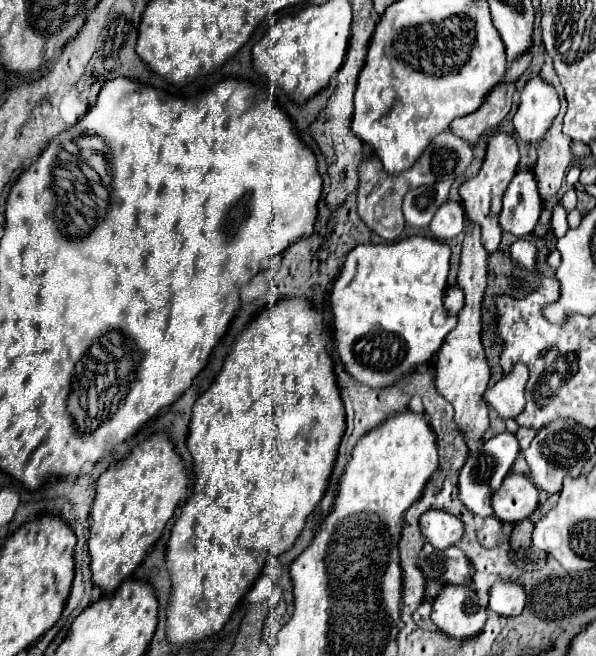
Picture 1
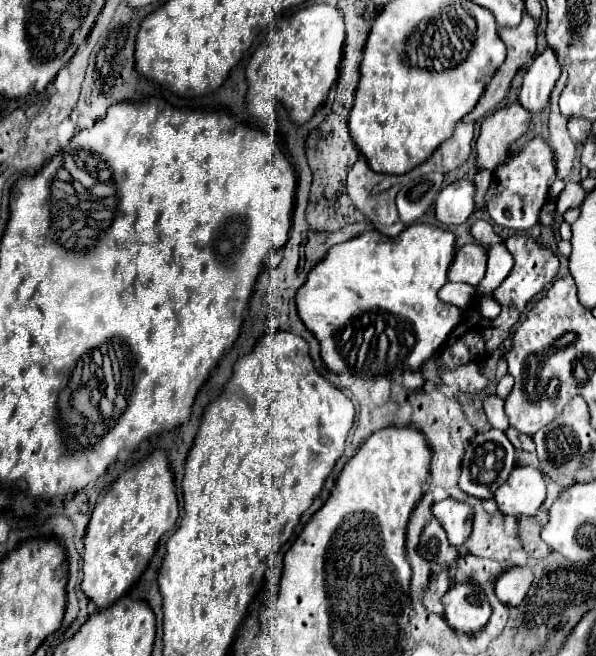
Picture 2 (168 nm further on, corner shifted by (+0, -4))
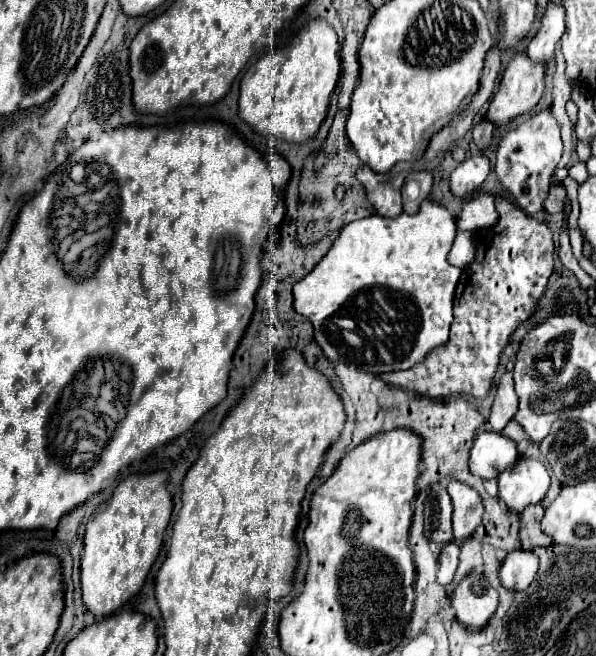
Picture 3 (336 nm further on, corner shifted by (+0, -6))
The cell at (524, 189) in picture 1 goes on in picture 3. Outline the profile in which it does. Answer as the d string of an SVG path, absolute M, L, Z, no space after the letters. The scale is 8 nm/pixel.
M550 108L532 114L528 120L512 124L502 136L496 152L494 170L502 188L510 194L510 198L528 214L536 214L542 210L544 200L548 196L552 174L562 156L562 140L560 126Z

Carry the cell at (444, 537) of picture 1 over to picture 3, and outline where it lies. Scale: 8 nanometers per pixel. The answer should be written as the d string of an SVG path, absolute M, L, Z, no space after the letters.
M450 478L448 492L454 504L454 516L452 516L454 540L462 542L468 536L472 536L474 530L480 526L484 506L482 506L480 494L456 478Z

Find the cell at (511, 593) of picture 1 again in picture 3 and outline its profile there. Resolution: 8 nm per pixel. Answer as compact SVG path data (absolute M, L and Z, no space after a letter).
M512 550L500 566L500 580L508 590L524 590L530 586L538 570L538 556L530 550Z

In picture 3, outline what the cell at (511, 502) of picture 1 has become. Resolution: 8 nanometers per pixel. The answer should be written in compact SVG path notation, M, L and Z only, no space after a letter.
M520 458L512 468L498 474L498 498L520 512L530 504L538 504L550 486L550 474L540 460Z

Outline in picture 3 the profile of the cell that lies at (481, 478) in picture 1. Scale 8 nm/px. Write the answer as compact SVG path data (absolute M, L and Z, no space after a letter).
M478 432L472 452L470 470L480 478L496 478L502 470L516 464L516 442L500 432Z

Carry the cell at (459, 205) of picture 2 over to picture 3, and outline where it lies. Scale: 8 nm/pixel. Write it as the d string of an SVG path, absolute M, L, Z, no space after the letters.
M478 152L476 156L470 156L464 162L460 162L450 176L454 196L466 198L472 192L476 192L480 184L486 180L488 172L490 172L490 158L484 152Z

